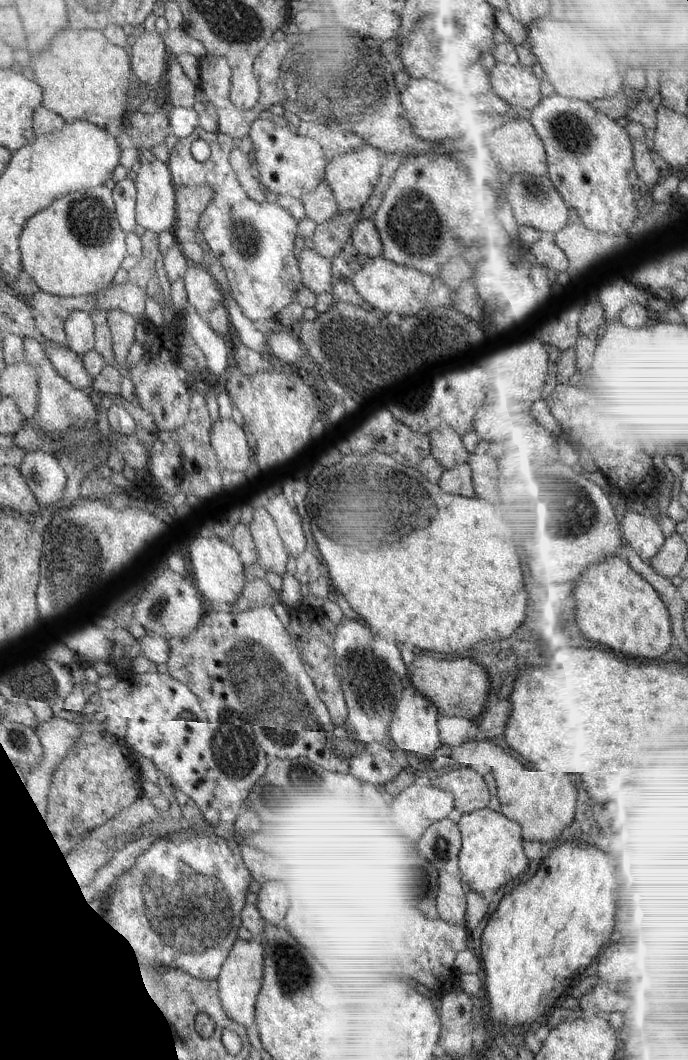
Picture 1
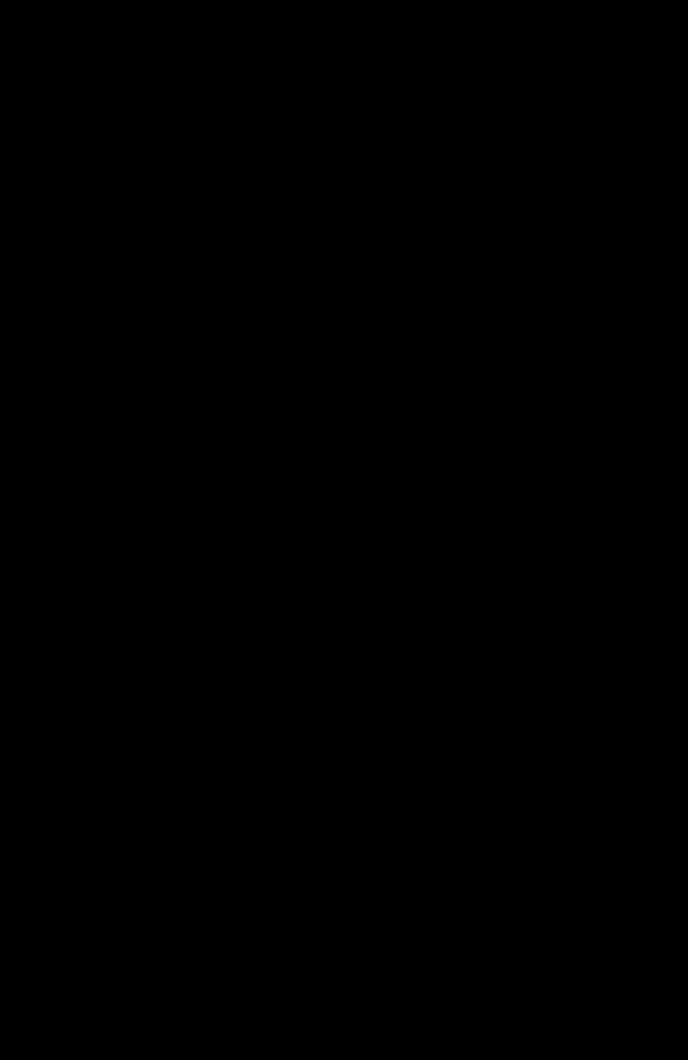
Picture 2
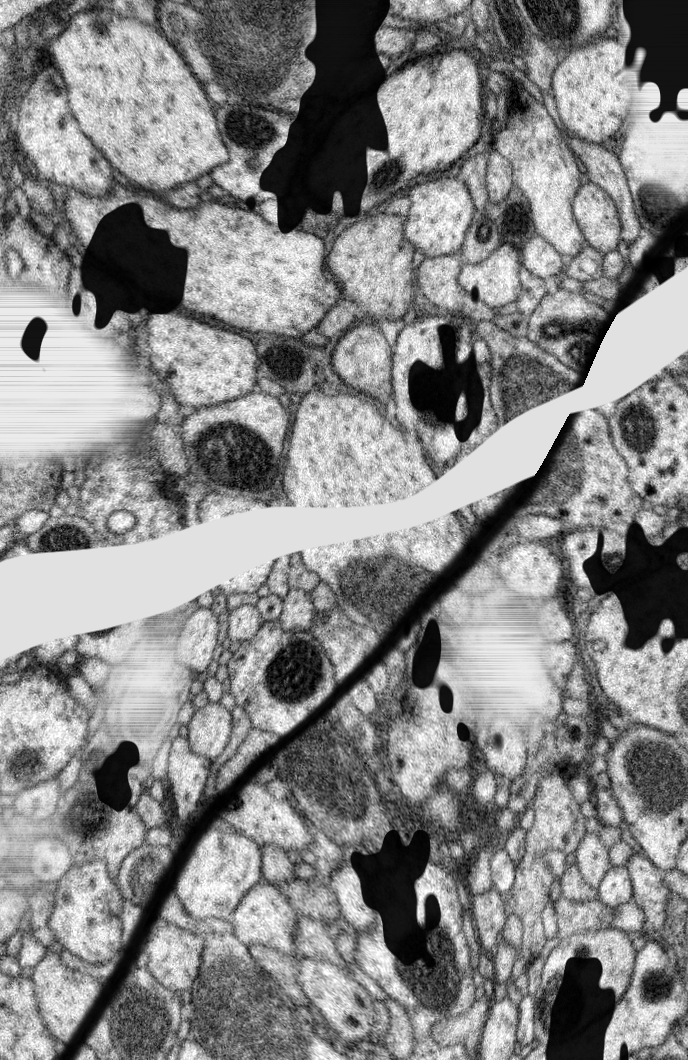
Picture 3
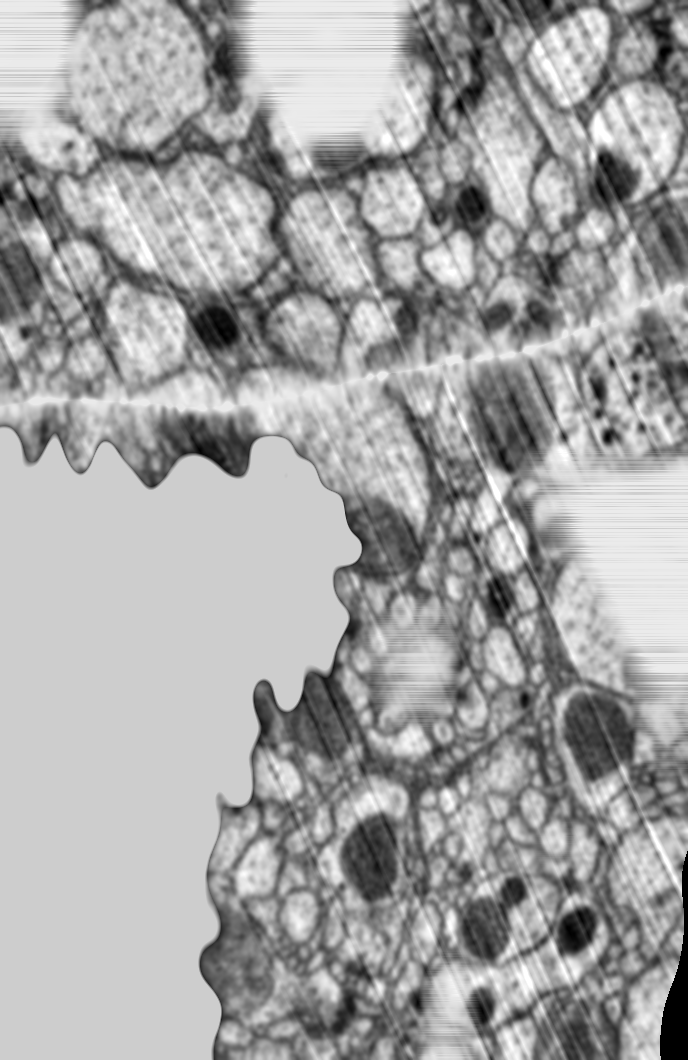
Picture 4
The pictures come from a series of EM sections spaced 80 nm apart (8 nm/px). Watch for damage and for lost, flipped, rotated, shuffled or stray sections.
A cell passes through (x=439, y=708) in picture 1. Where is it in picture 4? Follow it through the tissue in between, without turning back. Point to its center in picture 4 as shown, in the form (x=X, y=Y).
(x=305, y=326)

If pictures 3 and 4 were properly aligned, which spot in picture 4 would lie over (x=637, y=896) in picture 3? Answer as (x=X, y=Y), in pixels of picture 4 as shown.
(x=569, y=847)

